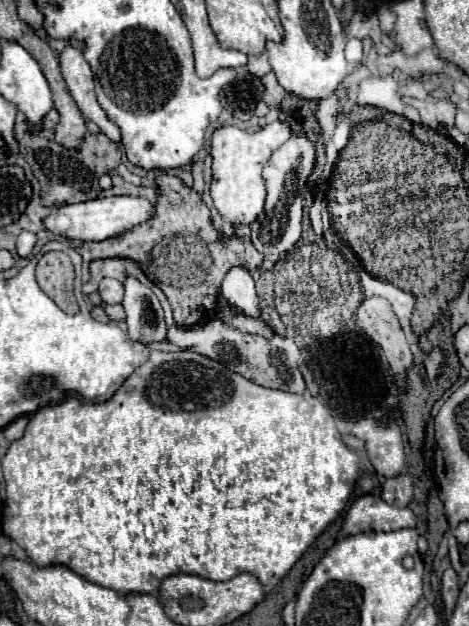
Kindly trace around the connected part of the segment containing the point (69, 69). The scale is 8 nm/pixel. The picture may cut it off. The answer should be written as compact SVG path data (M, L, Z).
M65 46L63 52L59 54L59 60L61 60L61 72L67 82L67 88L69 88L71 96L75 98L83 116L93 120L107 137L117 142L119 128L113 126L113 122L109 122L105 118L105 112L97 104L95 90L93 90L93 72L91 72L89 64L85 62L83 52L73 46Z

